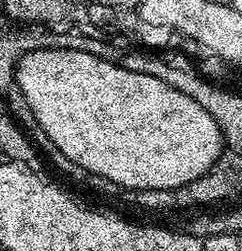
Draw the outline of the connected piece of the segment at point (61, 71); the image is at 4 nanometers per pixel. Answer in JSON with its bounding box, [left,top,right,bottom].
[16,48,226,192]

